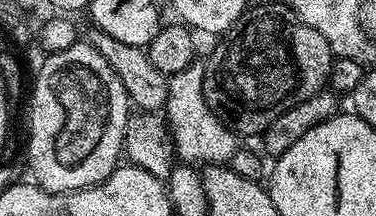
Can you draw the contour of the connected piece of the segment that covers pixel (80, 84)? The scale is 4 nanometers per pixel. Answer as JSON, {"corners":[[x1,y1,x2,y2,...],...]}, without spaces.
{"corners":[[86,42,73,44,68,50,51,52,45,59,46,61,38,68,38,77,34,80,34,89,31,92,29,89,28,92,28,100,30,96,30,137,26,140,26,156,30,159,30,168,28,164,29,175,30,172,34,175,31,176,33,183,37,184,39,188,43,188,45,192,75,192,81,188,91,188,93,184,103,184,115,168,119,167,124,156,126,125,130,123,132,115,130,95,124,90,124,82,120,82,116,70,112,70,112,66,108,66,108,62,104,62,104,58,98,51]]}

